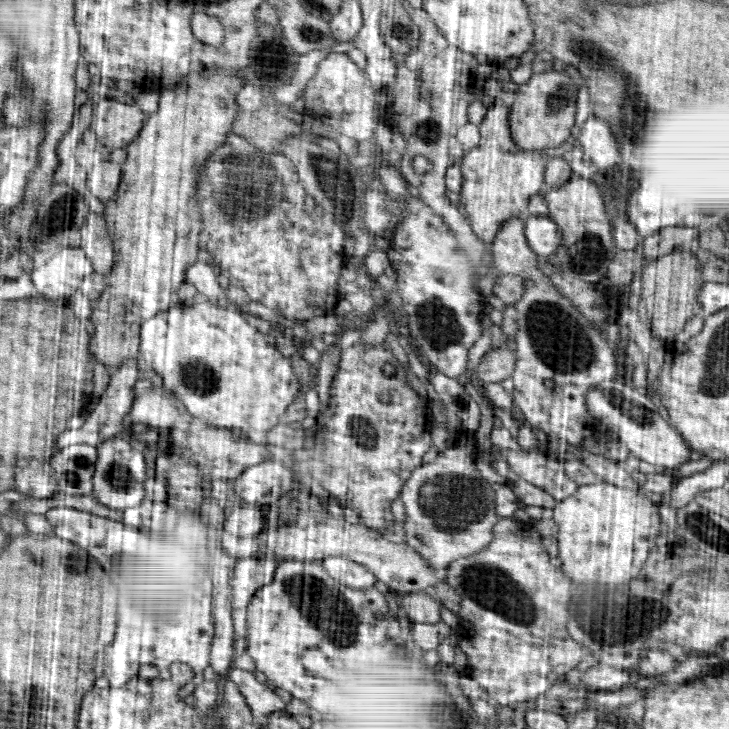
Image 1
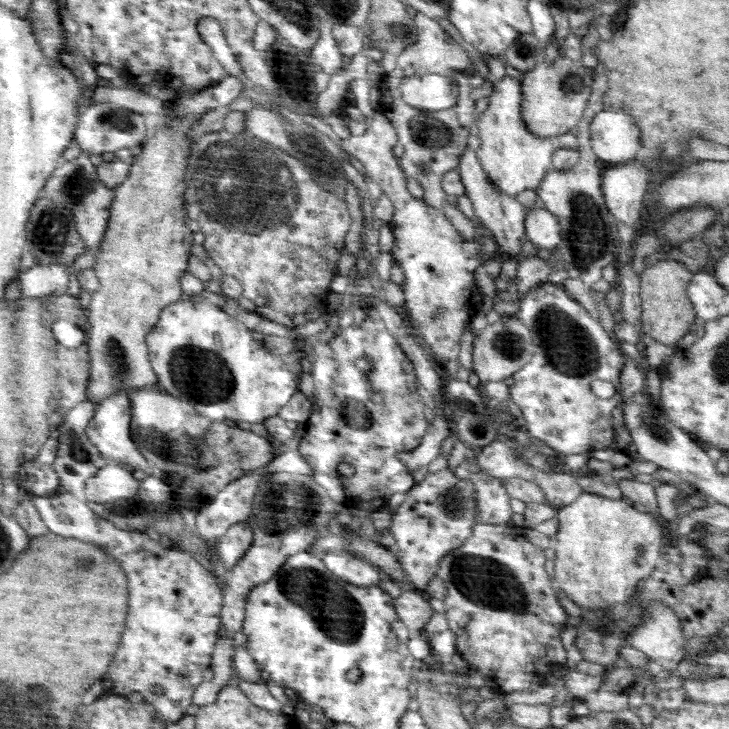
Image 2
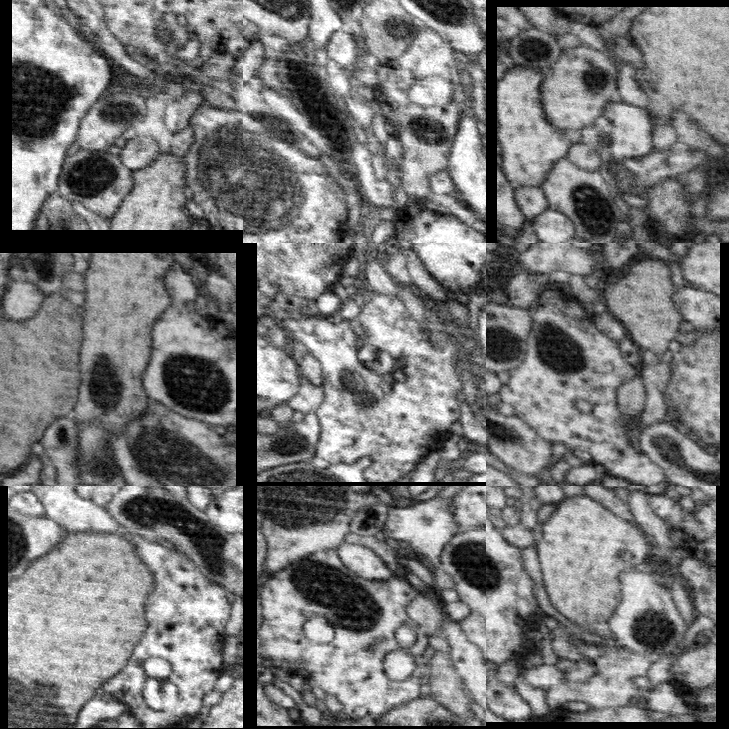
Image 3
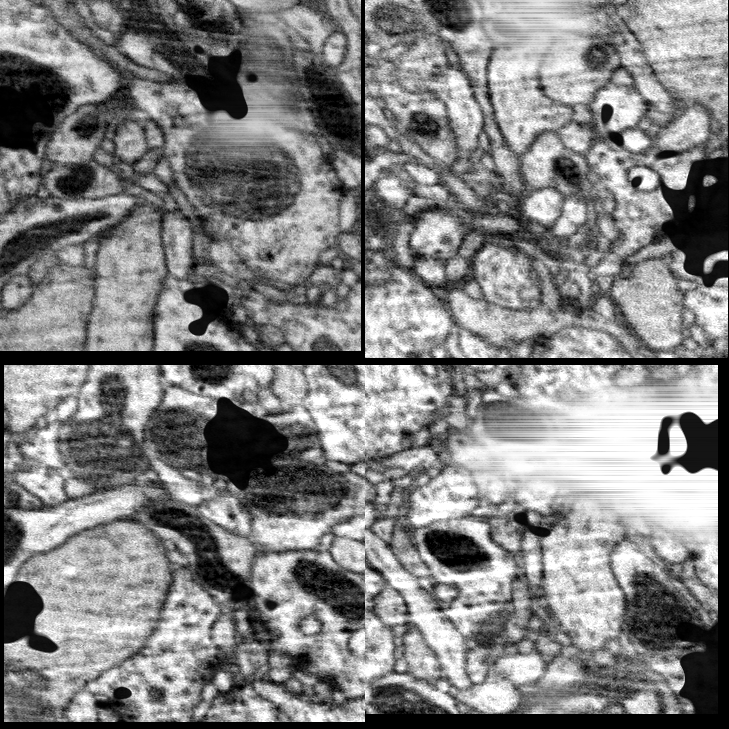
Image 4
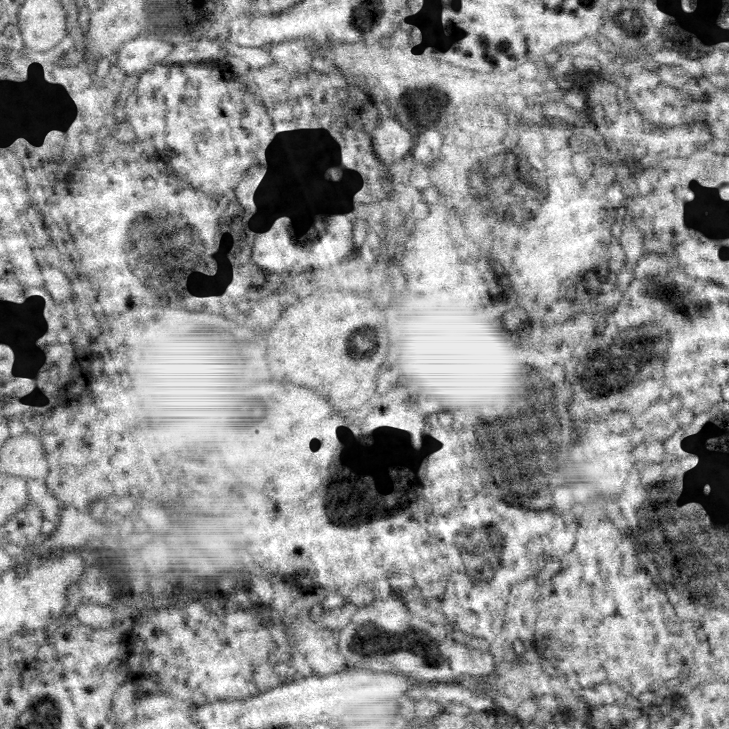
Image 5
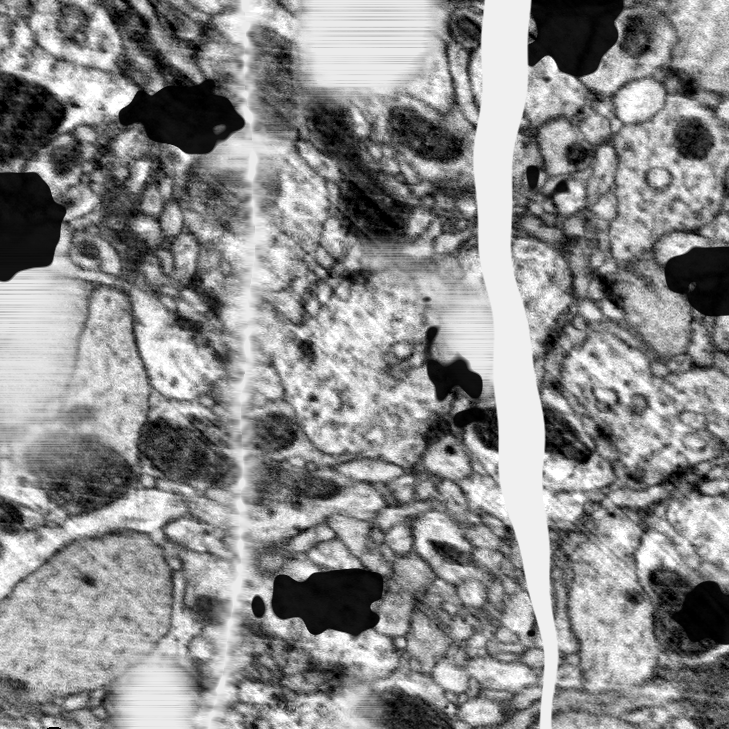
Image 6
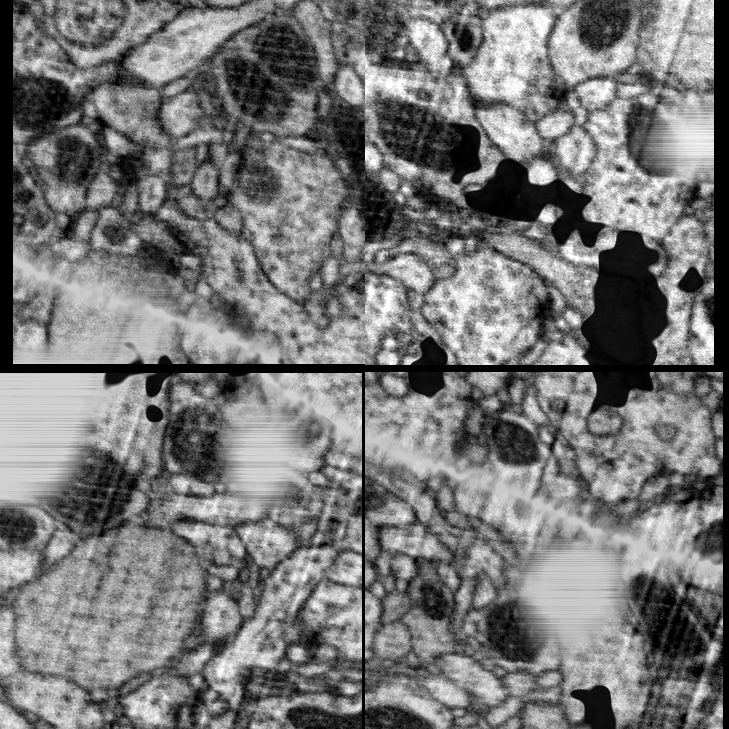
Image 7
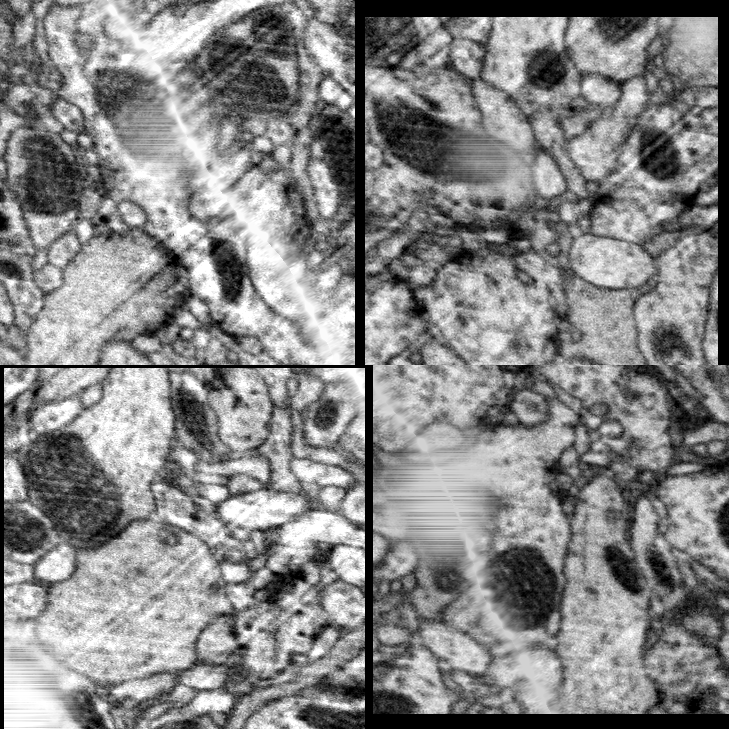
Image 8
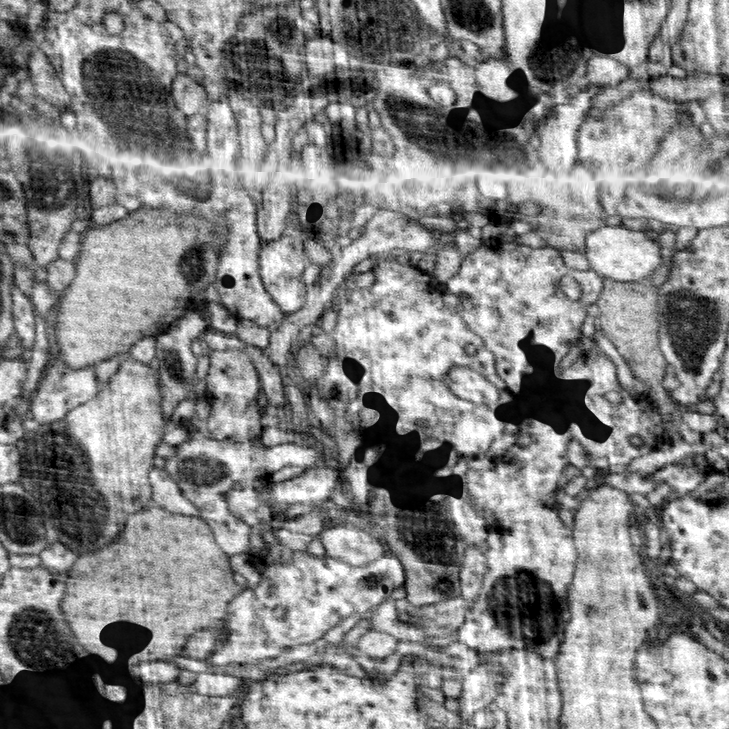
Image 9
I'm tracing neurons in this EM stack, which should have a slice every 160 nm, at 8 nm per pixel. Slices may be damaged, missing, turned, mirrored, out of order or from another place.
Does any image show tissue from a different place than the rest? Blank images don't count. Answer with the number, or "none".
5

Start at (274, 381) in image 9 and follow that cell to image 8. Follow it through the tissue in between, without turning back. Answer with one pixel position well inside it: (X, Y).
(278, 447)

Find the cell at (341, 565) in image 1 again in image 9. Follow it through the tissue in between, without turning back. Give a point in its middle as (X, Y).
(349, 545)

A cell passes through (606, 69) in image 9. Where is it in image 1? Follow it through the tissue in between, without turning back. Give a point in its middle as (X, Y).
(596, 137)

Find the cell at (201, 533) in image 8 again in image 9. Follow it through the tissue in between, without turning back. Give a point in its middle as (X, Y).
(167, 495)

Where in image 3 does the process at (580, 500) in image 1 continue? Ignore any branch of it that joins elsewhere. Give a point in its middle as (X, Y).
(584, 549)

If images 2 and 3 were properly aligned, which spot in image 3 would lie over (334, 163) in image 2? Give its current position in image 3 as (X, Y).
(333, 162)

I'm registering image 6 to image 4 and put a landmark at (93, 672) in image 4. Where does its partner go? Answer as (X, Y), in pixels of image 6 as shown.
(87, 686)

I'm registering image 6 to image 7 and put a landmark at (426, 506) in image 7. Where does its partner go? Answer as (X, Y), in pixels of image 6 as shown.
(406, 490)

